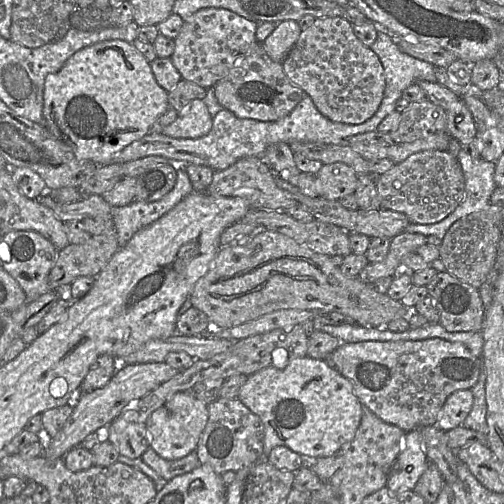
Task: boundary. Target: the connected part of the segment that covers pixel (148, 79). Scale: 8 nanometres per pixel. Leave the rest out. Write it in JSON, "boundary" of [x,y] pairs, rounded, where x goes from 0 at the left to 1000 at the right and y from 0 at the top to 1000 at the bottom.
{"boundary":[[[220,79],[192,85],[151,103],[131,121],[131,125],[113,145],[95,147],[91,151],[87,163],[85,196],[85,236],[87,248],[95,260],[115,278],[135,286],[145,296],[145,304],[153,313],[175,315],[198,329],[220,325],[220,317],[232,304],[242,300],[266,280],[278,278],[288,268],[298,264],[304,246],[329,222],[331,214],[335,212],[333,183],[313,167],[302,143],[300,125],[264,91],[262,85],[242,79]]]}

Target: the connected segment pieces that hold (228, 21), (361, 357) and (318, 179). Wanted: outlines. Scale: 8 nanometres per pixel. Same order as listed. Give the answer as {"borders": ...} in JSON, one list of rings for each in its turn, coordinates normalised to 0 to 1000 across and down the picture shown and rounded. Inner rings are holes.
{"borders":[[[[405,16],[375,34],[347,75],[339,121],[361,157],[415,177],[448,153],[466,123],[510,83],[512,46],[444,16]]],[[[855,671],[825,677],[679,681],[645,716],[692,752],[720,804],[762,837],[786,843],[808,859],[863,843],[887,790],[903,776],[933,772],[942,764],[954,736],[956,704],[954,708],[937,704],[913,679]]],[[[685,323],[641,325],[625,351],[629,387],[635,393],[671,399],[702,385],[710,347]]]]}

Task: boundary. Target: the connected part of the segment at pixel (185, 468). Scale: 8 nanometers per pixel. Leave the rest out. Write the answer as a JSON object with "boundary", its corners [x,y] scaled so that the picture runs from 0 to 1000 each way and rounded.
{"boundary":[[[296,887],[280,909],[331,954],[337,954],[345,946],[371,940],[401,923],[393,907],[391,891],[359,911],[329,913]]]}

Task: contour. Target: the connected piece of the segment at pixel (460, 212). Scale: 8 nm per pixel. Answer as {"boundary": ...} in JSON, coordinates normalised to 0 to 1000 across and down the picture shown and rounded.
{"boundary":[[[919,296],[907,304],[909,321],[923,355],[923,391],[909,411],[883,435],[863,444],[813,444],[804,460],[861,466],[877,476],[899,442],[913,433],[950,419],[972,405],[972,389],[986,371],[980,359],[982,321],[938,313]]]}

